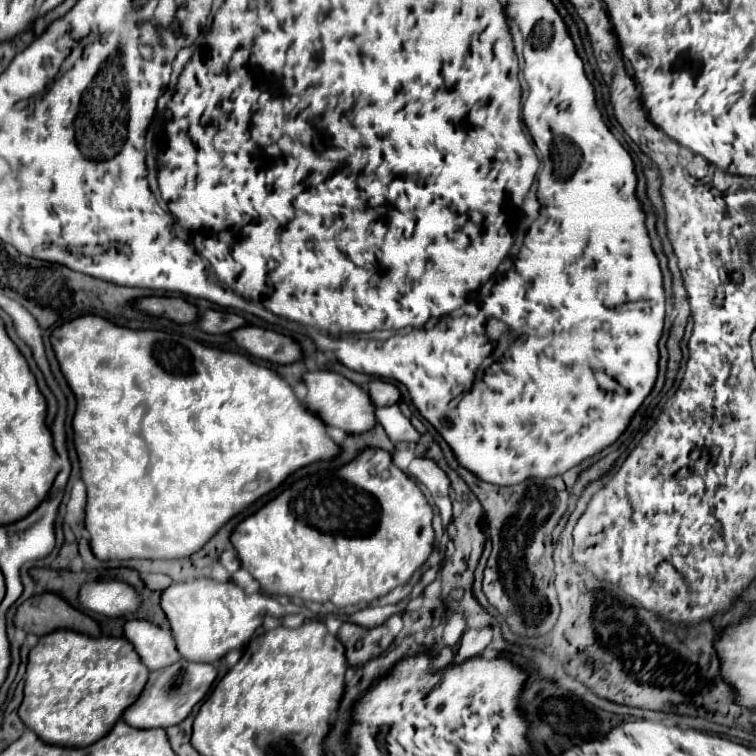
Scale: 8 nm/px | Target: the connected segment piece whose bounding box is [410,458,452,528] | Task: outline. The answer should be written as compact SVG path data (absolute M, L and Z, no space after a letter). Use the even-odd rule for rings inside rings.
M414 458L410 464L410 474L420 485L421 491L432 504L440 508L442 524L448 528L452 518L452 502L450 502L450 480L442 468L430 458Z

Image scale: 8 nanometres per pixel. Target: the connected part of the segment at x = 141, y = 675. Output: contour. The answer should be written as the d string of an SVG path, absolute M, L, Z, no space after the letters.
M54 630L38 640L28 654L24 702L18 710L22 722L34 730L44 742L58 746L88 746L106 736L122 712L142 692L150 670L142 664L138 652L126 638L88 636L74 630Z

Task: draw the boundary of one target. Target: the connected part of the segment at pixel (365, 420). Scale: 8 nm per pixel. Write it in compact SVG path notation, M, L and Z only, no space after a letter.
M308 370L302 374L302 384L308 390L306 400L304 400L306 408L312 410L314 414L318 414L326 426L340 428L348 434L366 432L366 430L370 430L370 426L374 426L376 416L374 416L368 392L364 388L360 388L358 384L350 382L348 378L344 378L342 374L336 374L330 370Z

